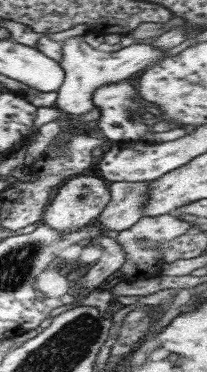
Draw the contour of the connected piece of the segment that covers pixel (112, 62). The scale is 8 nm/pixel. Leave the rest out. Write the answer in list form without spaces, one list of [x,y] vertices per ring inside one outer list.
[[[68,37],[61,41],[62,59],[60,59],[59,67],[64,71],[63,80],[60,87],[55,91],[57,98],[55,99],[55,107],[61,112],[67,113],[68,116],[60,119],[62,133],[70,133],[73,128],[78,127],[80,121],[76,121],[78,115],[86,113],[93,108],[91,100],[92,92],[101,85],[119,82],[126,79],[140,70],[145,70],[150,63],[164,56],[165,51],[155,48],[152,44],[145,41],[137,41],[127,47],[120,48],[115,52],[102,52],[90,48],[88,44],[79,37]]]

